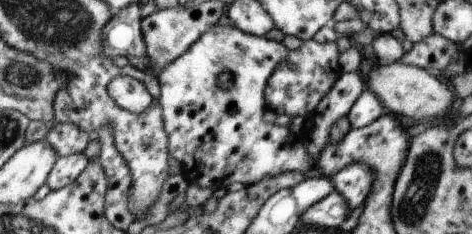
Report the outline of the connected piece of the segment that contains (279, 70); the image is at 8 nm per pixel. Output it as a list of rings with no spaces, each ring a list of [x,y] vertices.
[[[308,39],[296,50],[290,50],[288,56],[276,64],[267,82],[266,109],[276,115],[286,114],[290,117],[302,117],[311,113],[342,73],[338,64],[338,55],[338,48],[334,41],[318,44],[313,39]]]

